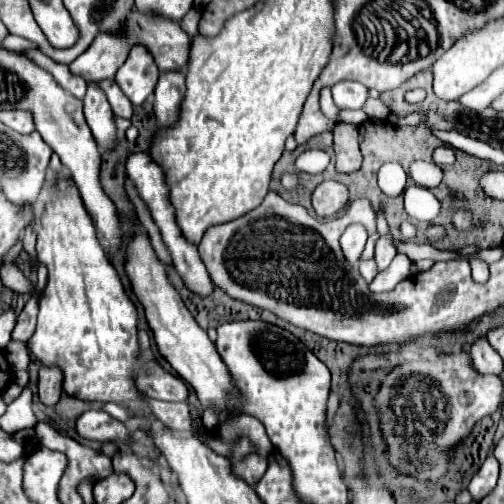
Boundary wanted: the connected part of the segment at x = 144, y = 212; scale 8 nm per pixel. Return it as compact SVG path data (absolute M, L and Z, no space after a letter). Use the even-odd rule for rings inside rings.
M126 177L125 187L126 187L127 194L135 207L140 224L146 230L151 245L154 251L156 252L158 258L164 264L174 267L171 256L162 241L161 234L157 225L153 221L146 204L138 196L137 190L133 182L128 177Z

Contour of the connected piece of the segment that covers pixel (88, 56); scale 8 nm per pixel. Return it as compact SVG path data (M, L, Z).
M136 7L124 21L124 27L118 33L98 33L92 45L70 65L70 71L84 77L86 81L104 81L112 79L120 65L126 61L130 49L134 45L144 45L148 53L154 57L160 71L174 71L174 69L186 69L188 55L190 55L190 39L182 31L182 27L176 21L170 21L166 17L154 15L154 13L142 13Z

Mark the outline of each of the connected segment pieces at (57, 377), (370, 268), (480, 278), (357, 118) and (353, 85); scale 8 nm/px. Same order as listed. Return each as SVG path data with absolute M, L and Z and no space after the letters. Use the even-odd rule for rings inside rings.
M40 367L38 377L38 397L46 407L54 407L62 393L62 375L56 367Z
M362 261L360 263L360 275L364 277L366 283L372 283L372 279L376 277L378 269L376 269L376 261Z
M470 259L470 267L472 267L472 277L478 281L478 283L484 283L488 281L488 265L482 261L482 259Z
M341 110L339 113L342 122L360 125L368 119L362 110Z
M342 81L332 87L332 97L338 109L360 109L368 99L368 89L356 81Z

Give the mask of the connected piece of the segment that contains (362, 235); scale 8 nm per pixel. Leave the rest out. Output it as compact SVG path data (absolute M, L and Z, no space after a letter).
M350 225L350 227L342 233L342 237L340 237L340 247L342 247L342 253L344 253L344 257L346 257L346 261L348 261L350 265L356 265L360 253L364 251L366 239L368 239L368 235L366 235L366 231L364 231L362 225Z

